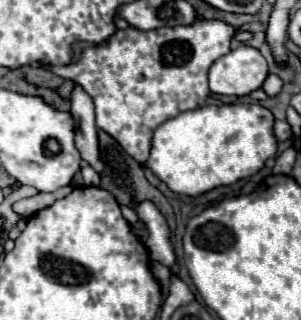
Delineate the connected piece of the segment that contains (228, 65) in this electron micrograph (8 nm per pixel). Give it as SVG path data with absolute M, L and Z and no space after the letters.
M242 44L212 64L208 82L212 94L248 96L262 88L266 76L268 64L264 56L256 48Z

